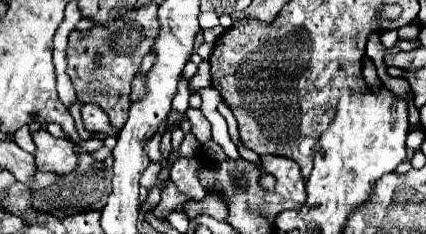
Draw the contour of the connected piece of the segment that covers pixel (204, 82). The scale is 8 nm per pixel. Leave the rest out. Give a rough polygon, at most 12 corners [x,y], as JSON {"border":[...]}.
{"border":[[203,60],[189,83],[193,89],[211,86],[210,63]]}

